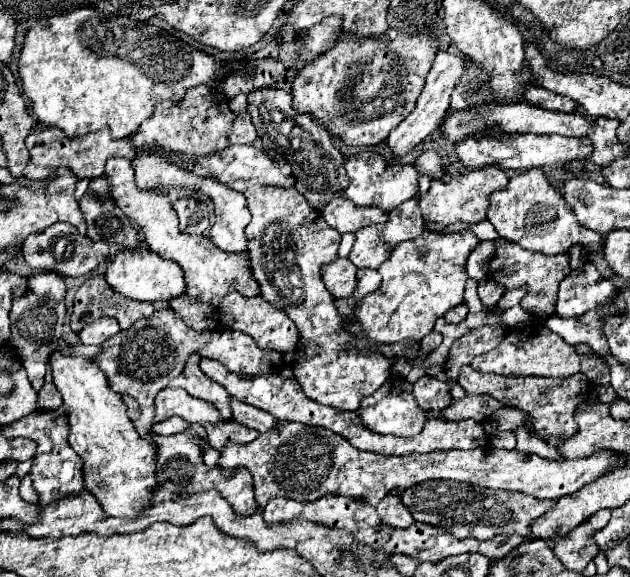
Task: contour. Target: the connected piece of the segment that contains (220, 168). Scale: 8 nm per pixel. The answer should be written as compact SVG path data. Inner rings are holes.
M232 145L228 149L222 149L220 153L212 153L212 157L202 157L200 161L196 161L196 173L212 173L216 179L224 181L230 189L240 193L254 185L274 185L282 189L292 189L296 185L294 175L284 175L274 159L252 145Z

